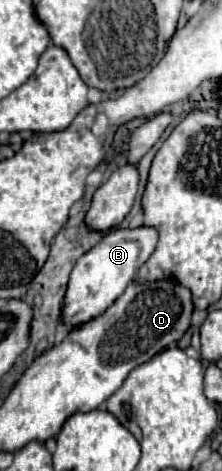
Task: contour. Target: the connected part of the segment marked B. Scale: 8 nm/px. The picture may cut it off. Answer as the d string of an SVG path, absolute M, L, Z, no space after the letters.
M139 226L139 228L117 228L117 230L111 230L109 234L105 234L89 252L85 252L73 272L71 272L71 278L69 278L69 288L67 288L67 294L65 294L65 302L63 302L63 320L71 326L79 326L99 314L103 314L127 288L127 284L131 280L135 280L135 274L137 270L147 262L147 258L153 254L155 250L155 244L157 244L157 238L159 238L159 232L151 226Z

